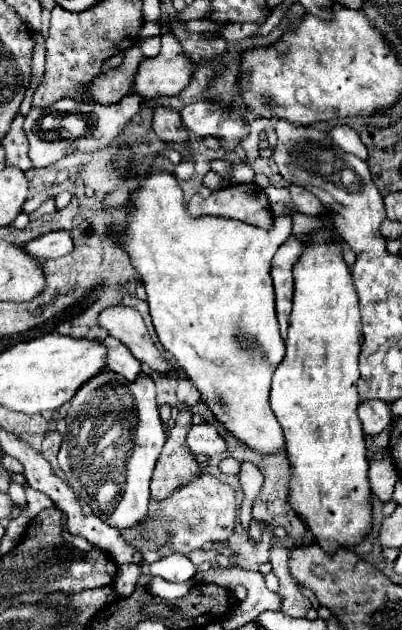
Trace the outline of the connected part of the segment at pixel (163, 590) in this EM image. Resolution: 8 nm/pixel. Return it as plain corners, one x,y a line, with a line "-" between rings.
152,577
150,583
148,583
148,591
166,599
166,601
172,601
172,599
178,599
178,597
184,597
184,593
188,593
188,589
194,585
194,581
190,579
188,583
170,583
162,577

